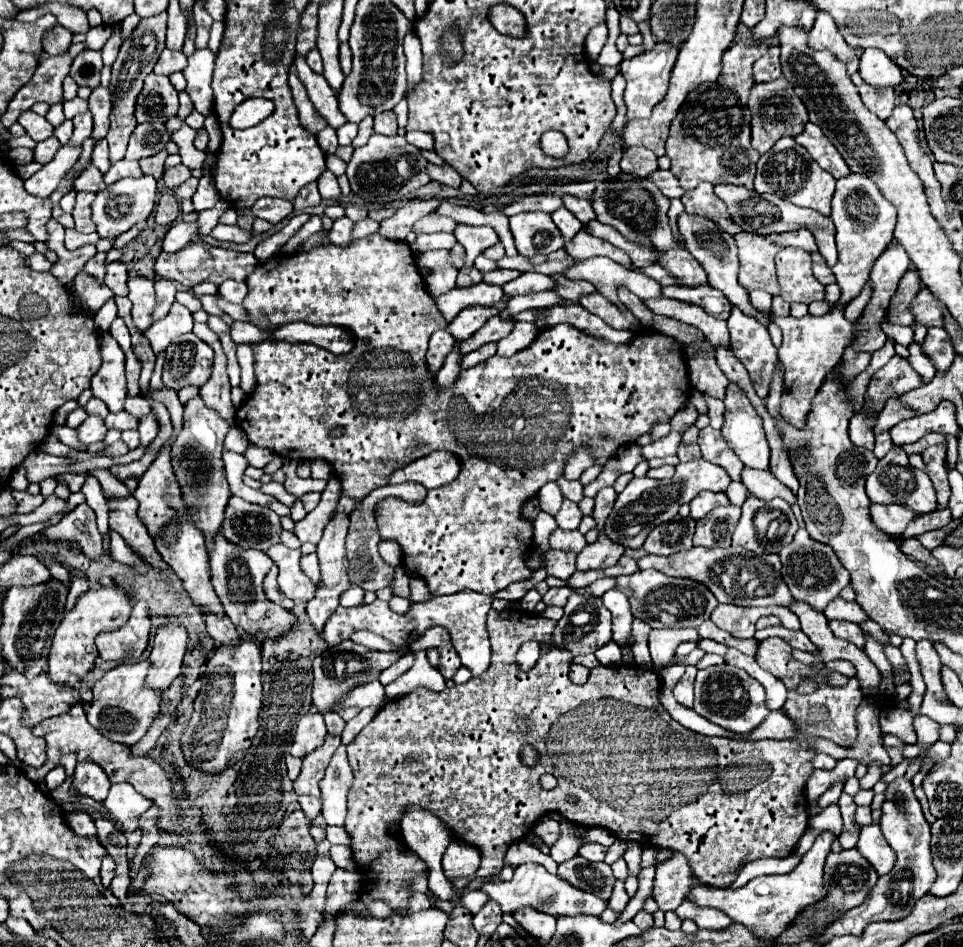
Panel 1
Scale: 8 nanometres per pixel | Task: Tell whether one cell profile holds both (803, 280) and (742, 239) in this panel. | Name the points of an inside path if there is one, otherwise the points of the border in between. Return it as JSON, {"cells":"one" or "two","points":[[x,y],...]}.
{"cells":"two","points":[[780,295],[780,286],[776,275],[775,265],[775,258],[777,257],[777,254],[782,249],[788,247],[806,249],[809,252],[812,252]]}

